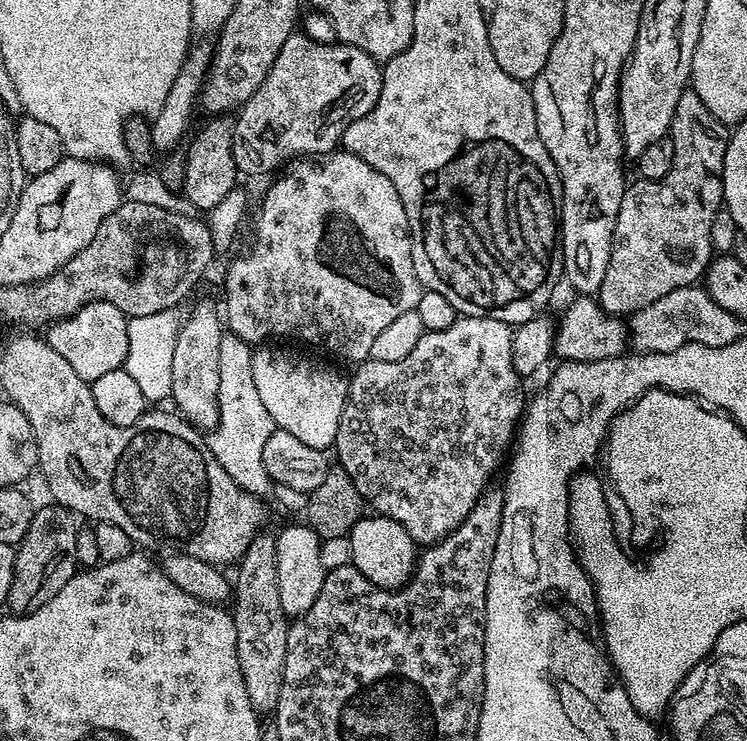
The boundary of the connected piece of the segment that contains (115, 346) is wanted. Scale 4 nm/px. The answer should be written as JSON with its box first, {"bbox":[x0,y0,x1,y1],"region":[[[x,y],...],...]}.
{"bbox":[46,302,129,382],"region":[[[94,302],[82,306],[82,310],[67,320],[56,321],[47,329],[46,339],[51,348],[58,350],[58,354],[74,366],[78,378],[91,382],[102,378],[102,374],[110,374],[110,370],[123,368],[128,353],[128,321],[129,317],[124,316],[118,306]]]}

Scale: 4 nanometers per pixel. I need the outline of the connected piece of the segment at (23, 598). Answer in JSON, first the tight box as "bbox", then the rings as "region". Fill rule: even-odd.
{"bbox":[6,506,78,616],"region":[[[51,506],[37,508],[32,513],[30,530],[26,538],[15,545],[14,582],[10,582],[10,594],[6,605],[7,611],[14,616],[25,616],[38,606],[50,602],[66,582],[78,571],[76,562],[76,533],[78,524],[73,513],[66,508]],[[73,520],[73,521],[72,521]]]}

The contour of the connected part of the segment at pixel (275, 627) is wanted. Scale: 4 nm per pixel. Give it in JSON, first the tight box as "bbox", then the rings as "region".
{"bbox":[230,534,290,714],"region":[[[261,534],[235,565],[234,603],[230,611],[236,621],[236,649],[246,694],[258,714],[275,713],[278,694],[282,694],[282,670],[286,662],[286,638],[290,617],[282,610],[278,595],[276,536]]]}

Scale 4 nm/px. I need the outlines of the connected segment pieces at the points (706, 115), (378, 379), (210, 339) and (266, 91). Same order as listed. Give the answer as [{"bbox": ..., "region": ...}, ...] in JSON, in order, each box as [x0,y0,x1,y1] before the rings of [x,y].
[{"bbox":[598,90,730,317],"region":[[[685,90],[682,98],[678,98],[670,135],[674,142],[674,166],[670,174],[661,180],[632,180],[618,206],[610,262],[606,262],[606,278],[602,278],[598,293],[598,303],[618,317],[642,310],[642,306],[650,306],[650,302],[658,302],[658,298],[670,294],[670,290],[693,287],[707,272],[714,256],[710,225],[714,222],[714,214],[725,207],[724,163],[730,135],[729,125],[714,118],[714,114],[706,110],[706,102],[702,102],[696,92]]]},{"bbox":[334,316,526,546],"region":[[[460,316],[453,324],[446,326],[446,330],[425,332],[422,338],[418,338],[418,346],[414,346],[414,350],[410,350],[410,354],[406,354],[402,362],[378,362],[369,358],[357,367],[360,369],[356,373],[351,373],[348,401],[342,410],[342,422],[338,426],[334,445],[334,453],[336,452],[337,458],[340,459],[337,460],[339,467],[344,468],[346,474],[350,474],[350,482],[354,482],[358,494],[365,500],[367,507],[373,513],[388,516],[401,524],[406,534],[410,534],[410,538],[415,540],[417,545],[431,546],[445,540],[468,517],[484,496],[496,467],[500,463],[501,465],[505,463],[506,453],[513,447],[518,425],[526,411],[526,396],[524,400],[524,388],[520,385],[522,377],[512,361],[512,334],[513,329],[509,325],[494,318]]]},{"bbox":[170,304,226,430],"region":[[[208,304],[200,305],[189,320],[180,325],[180,333],[174,342],[174,367],[170,370],[172,383],[171,403],[175,411],[197,430],[215,429],[220,422],[220,367],[218,350],[226,346],[226,328],[221,317]]]},{"bbox":[232,30,382,176],"region":[[[297,30],[286,38],[262,86],[258,86],[256,93],[235,113],[232,149],[237,173],[264,176],[267,172],[283,169],[297,158],[323,158],[337,151],[344,139],[346,126],[350,126],[350,122],[358,122],[358,118],[365,116],[378,102],[382,68],[374,58],[370,58],[370,54],[349,44],[323,44],[312,36],[303,36],[302,32]]]}]

